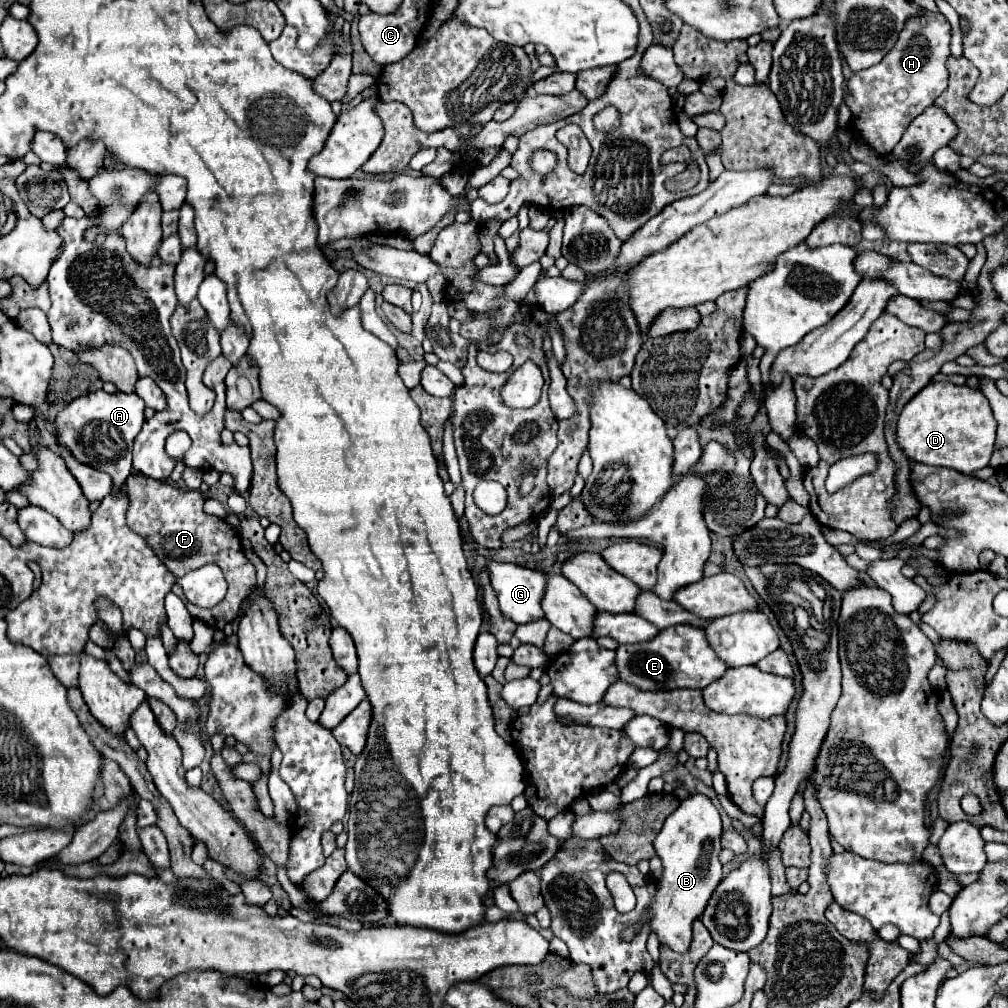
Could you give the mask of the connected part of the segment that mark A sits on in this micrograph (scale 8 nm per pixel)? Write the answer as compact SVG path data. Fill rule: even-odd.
M103 389L87 393L83 397L73 399L57 415L57 439L69 447L77 461L109 473L113 479L113 493L121 493L119 489L125 477L131 473L133 439L141 431L141 425L145 421L143 409L145 405L135 393L105 393Z

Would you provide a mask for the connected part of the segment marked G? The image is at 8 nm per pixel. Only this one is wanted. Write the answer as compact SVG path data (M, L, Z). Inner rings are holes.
M489 561L487 571L491 577L491 587L495 589L495 595L499 599L499 609L507 619L515 621L517 625L523 625L543 617L541 597L545 591L545 577L541 571L533 571L515 563L497 563L497 561Z

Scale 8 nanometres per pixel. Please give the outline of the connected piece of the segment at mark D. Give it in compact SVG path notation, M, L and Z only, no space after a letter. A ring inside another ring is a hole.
M929 383L903 407L897 427L897 441L909 459L971 475L989 465L997 421L987 397L979 389L953 383Z

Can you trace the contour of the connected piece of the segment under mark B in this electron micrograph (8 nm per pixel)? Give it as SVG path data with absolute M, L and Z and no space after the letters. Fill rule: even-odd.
M689 795L681 799L675 813L667 817L655 839L655 851L663 861L663 875L657 881L657 895L649 905L647 917L651 931L673 951L685 953L691 943L691 923L701 917L713 889L721 881L721 863L717 859L721 845L721 817L707 795Z

